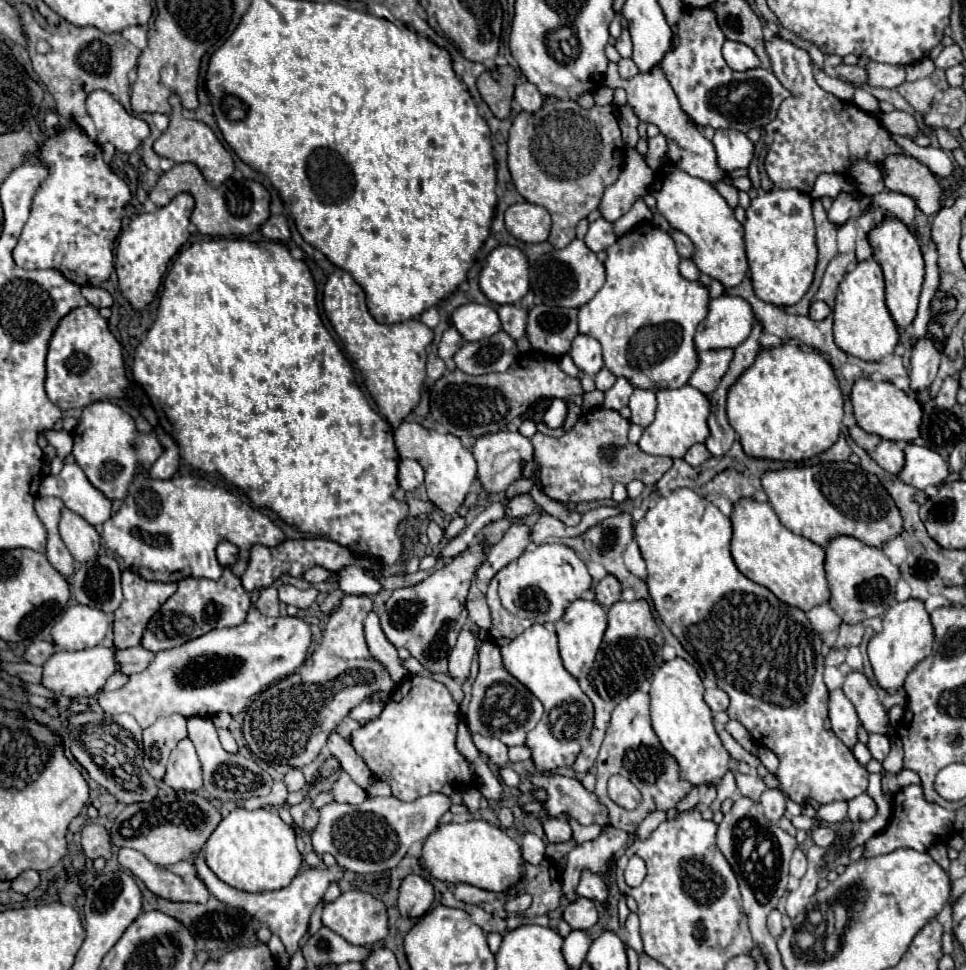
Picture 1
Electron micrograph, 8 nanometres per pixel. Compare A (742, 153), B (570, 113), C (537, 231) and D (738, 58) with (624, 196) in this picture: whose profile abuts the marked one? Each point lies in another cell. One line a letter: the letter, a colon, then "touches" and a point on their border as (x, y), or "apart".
A: apart
B: touches (615, 181)
C: apart
D: apart

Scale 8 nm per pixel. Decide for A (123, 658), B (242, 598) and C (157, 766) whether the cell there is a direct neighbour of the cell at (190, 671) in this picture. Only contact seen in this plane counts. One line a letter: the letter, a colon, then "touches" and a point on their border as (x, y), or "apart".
A: touches (146, 668)
B: touches (207, 631)
C: touches (166, 715)

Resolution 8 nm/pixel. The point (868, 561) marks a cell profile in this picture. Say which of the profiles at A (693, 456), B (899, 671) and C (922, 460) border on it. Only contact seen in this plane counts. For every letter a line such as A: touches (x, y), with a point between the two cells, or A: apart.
A: apart
B: touches (887, 609)
C: apart

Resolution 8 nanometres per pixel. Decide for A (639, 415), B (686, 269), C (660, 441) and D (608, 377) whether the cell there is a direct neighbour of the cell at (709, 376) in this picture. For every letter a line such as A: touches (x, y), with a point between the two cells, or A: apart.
A: apart
B: apart
C: touches (698, 389)
D: apart

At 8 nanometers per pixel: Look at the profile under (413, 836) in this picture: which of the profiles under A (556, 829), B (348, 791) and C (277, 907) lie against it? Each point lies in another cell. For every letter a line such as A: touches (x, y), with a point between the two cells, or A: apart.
A: apart
B: touches (351, 803)
C: touches (342, 867)

